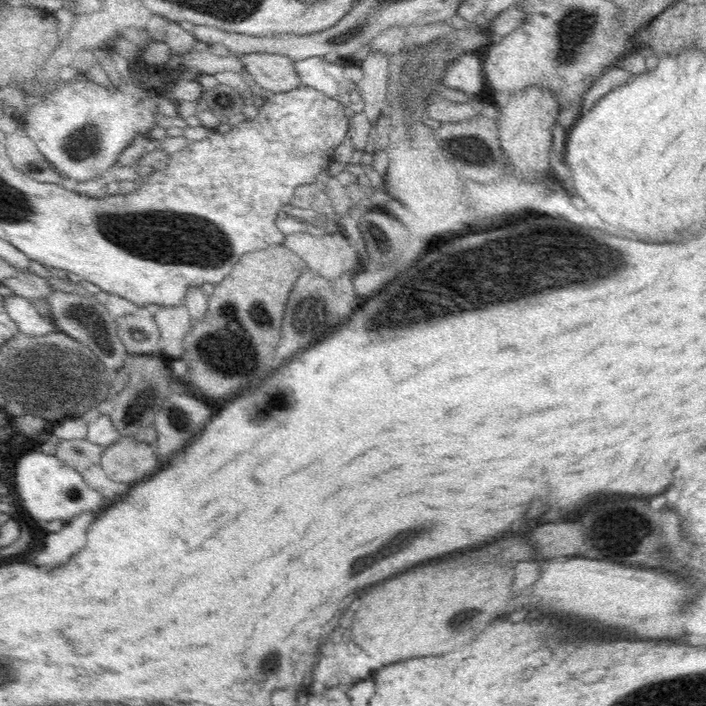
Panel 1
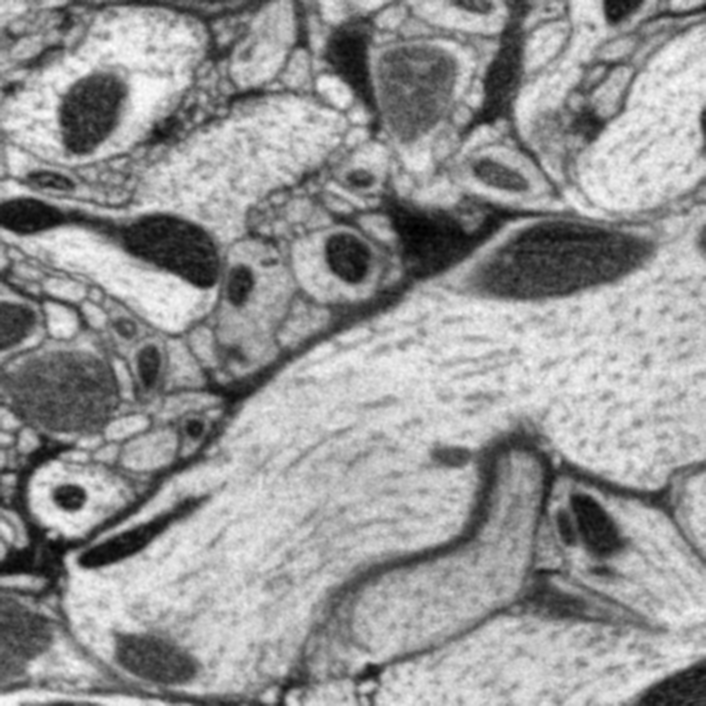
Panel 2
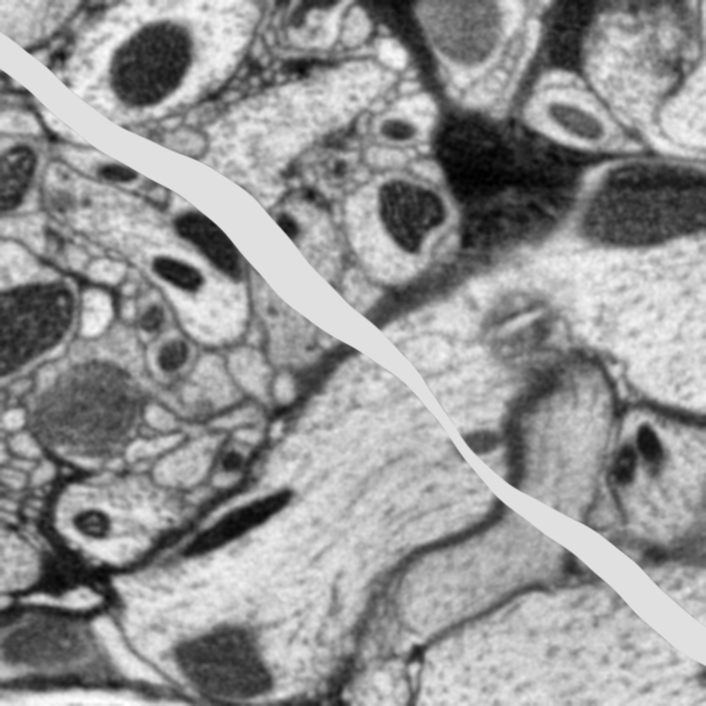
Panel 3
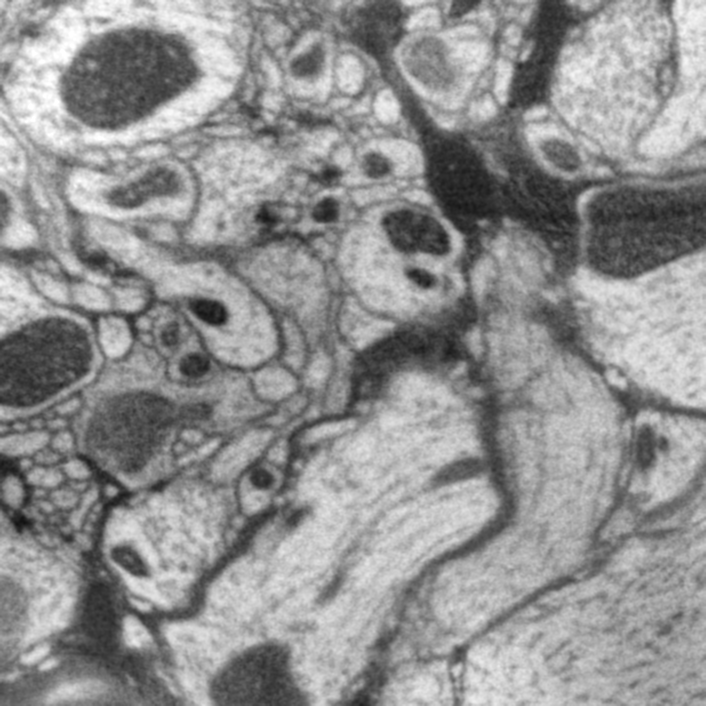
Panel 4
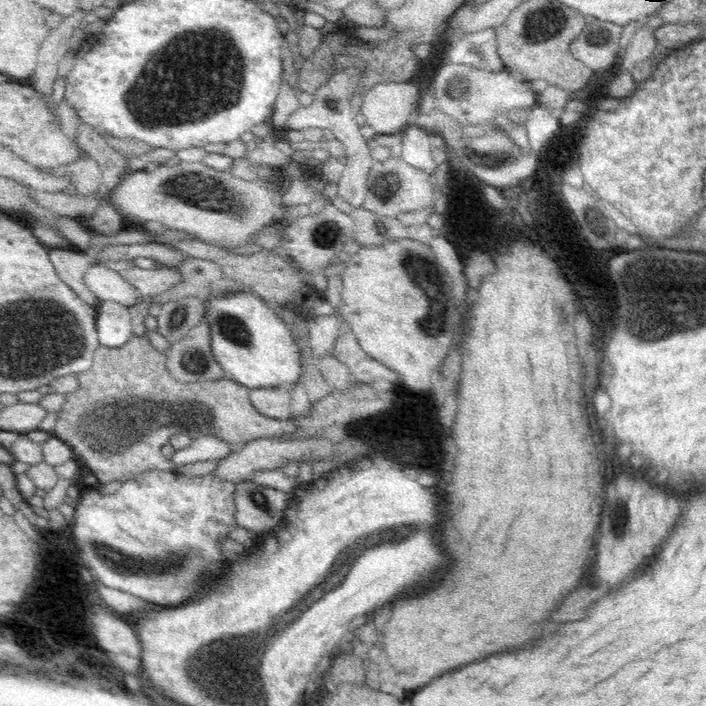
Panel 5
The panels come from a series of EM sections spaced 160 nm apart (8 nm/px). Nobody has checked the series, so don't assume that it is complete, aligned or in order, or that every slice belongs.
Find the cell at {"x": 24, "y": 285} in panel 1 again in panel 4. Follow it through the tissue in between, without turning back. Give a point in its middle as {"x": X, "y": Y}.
{"x": 128, "y": 301}

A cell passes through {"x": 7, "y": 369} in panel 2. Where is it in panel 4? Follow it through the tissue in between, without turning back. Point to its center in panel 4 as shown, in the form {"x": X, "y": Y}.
{"x": 114, "y": 429}

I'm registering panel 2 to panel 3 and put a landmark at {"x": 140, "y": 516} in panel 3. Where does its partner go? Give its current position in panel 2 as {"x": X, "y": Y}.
{"x": 118, "y": 499}

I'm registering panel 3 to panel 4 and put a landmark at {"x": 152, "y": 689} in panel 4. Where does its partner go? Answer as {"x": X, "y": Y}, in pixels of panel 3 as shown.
{"x": 124, "y": 653}

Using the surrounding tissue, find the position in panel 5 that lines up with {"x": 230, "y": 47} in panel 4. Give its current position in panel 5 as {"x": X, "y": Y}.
{"x": 260, "y": 67}

